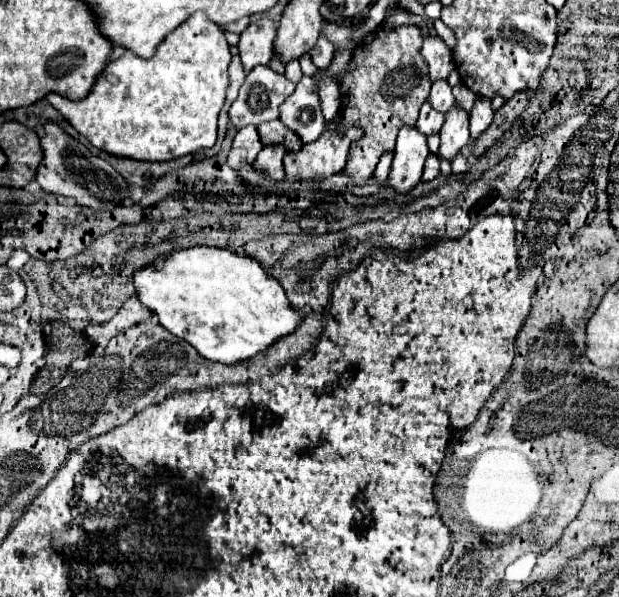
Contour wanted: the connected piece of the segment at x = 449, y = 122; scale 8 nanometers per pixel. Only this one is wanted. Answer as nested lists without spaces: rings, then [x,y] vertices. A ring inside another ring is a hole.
[[[452,107],[450,113],[446,113],[446,121],[440,133],[440,151],[438,159],[440,161],[452,161],[464,145],[470,143],[470,133],[468,133],[468,115],[460,111],[458,107]]]

